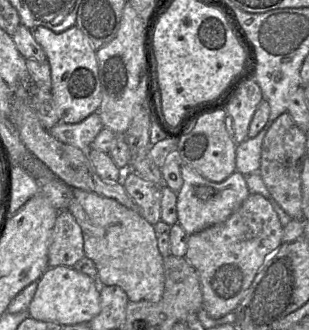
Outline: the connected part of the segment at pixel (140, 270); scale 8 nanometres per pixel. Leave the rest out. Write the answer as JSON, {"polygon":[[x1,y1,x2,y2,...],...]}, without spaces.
{"polygon":[[72,188,68,210,82,229,85,257,94,261,100,286,119,286,129,301,158,302,165,288,164,263,152,224,115,199]]}

